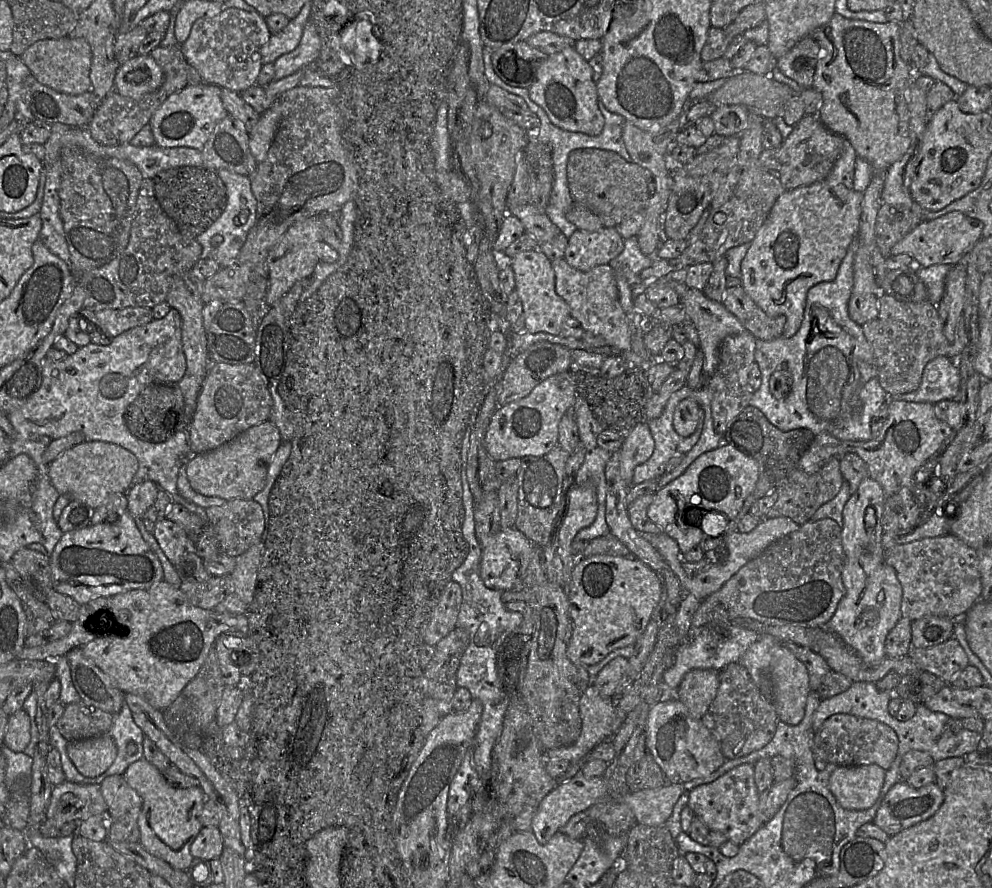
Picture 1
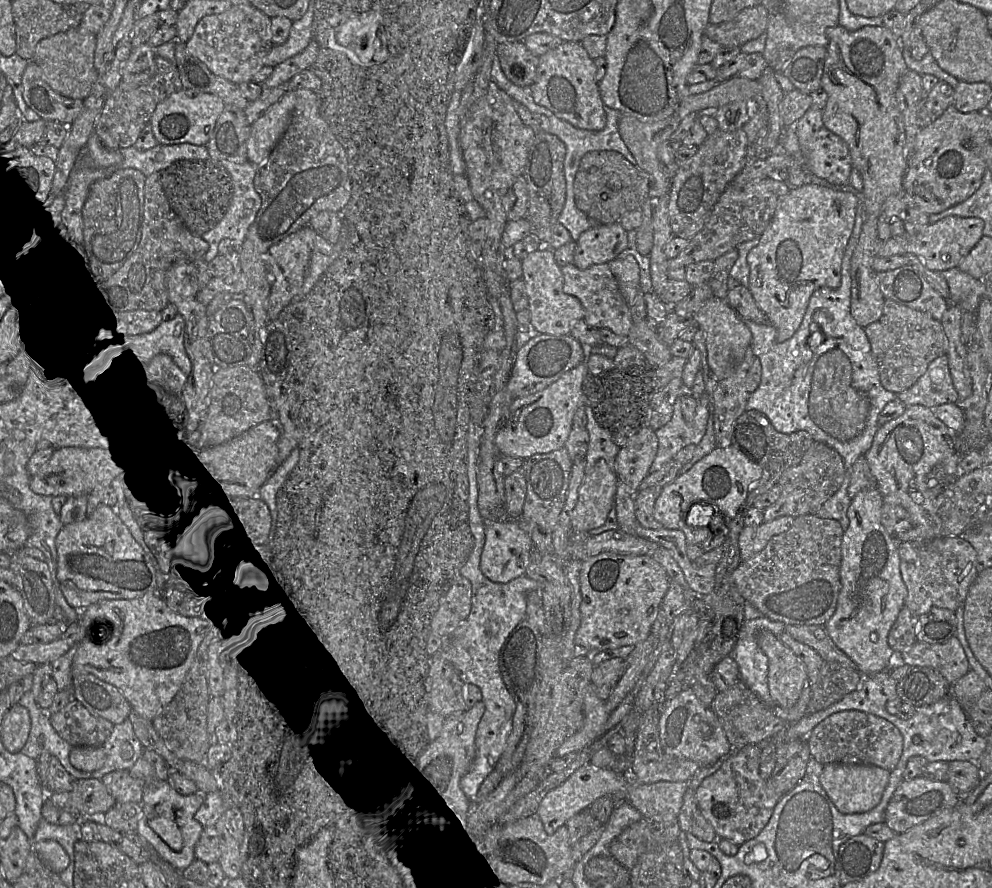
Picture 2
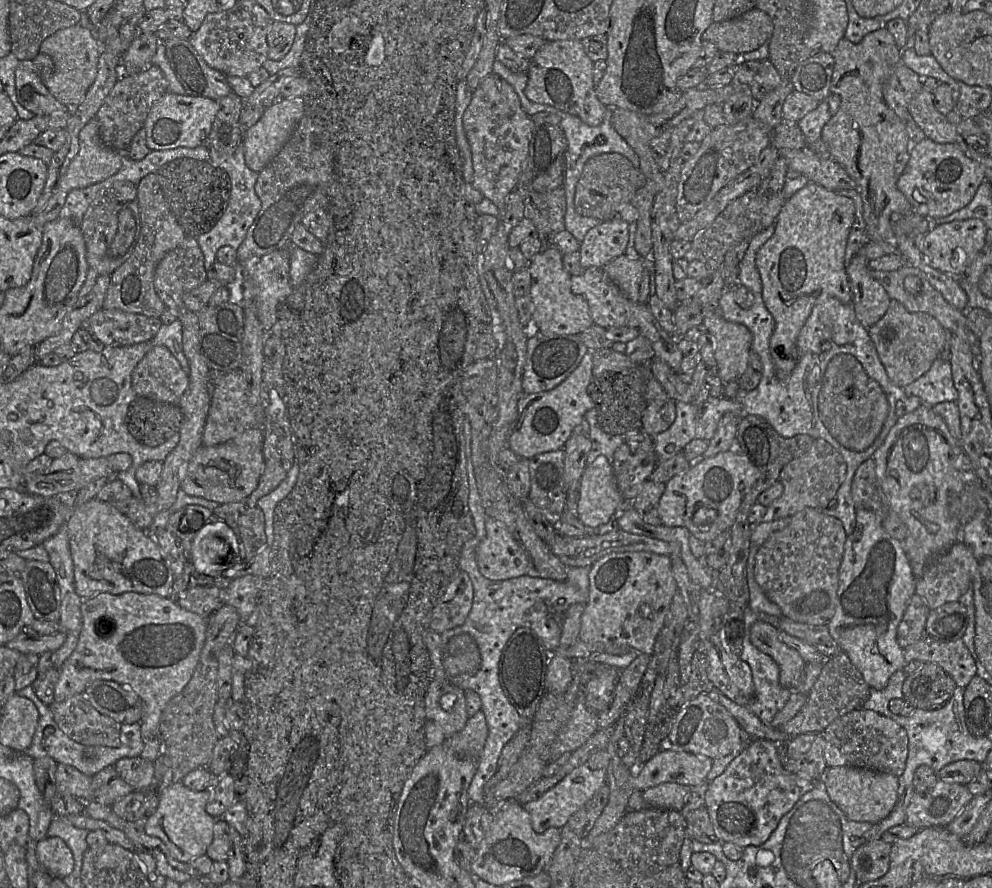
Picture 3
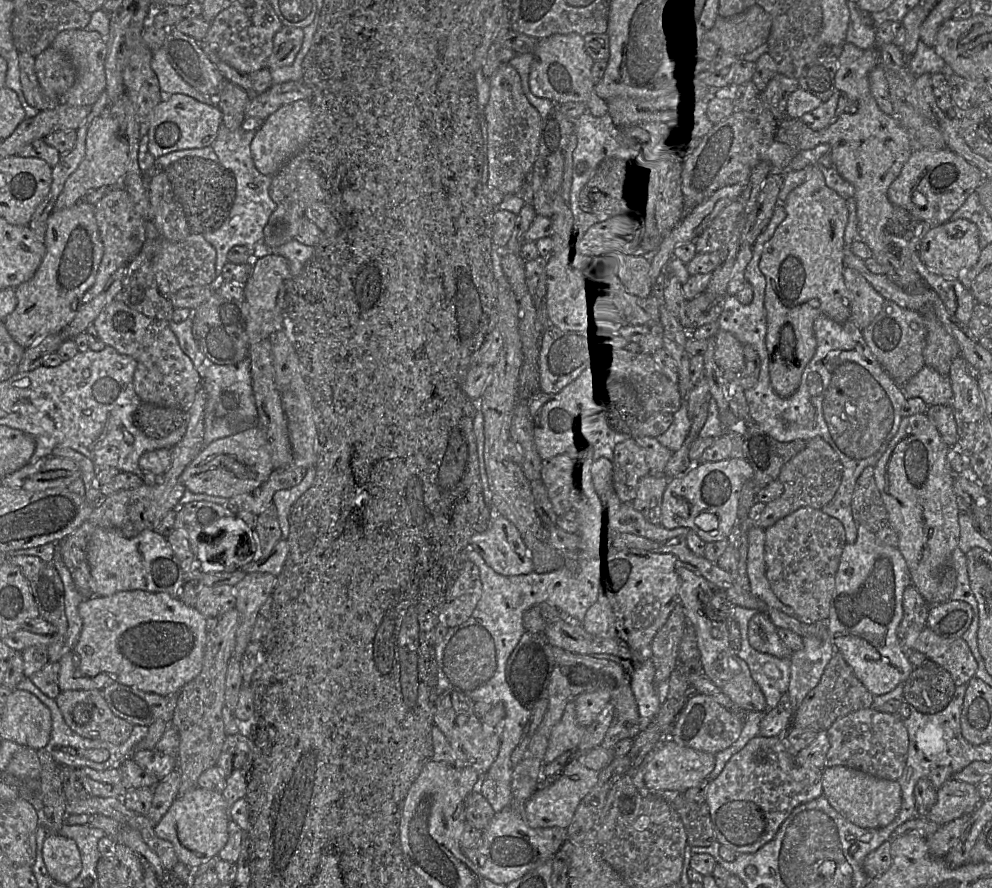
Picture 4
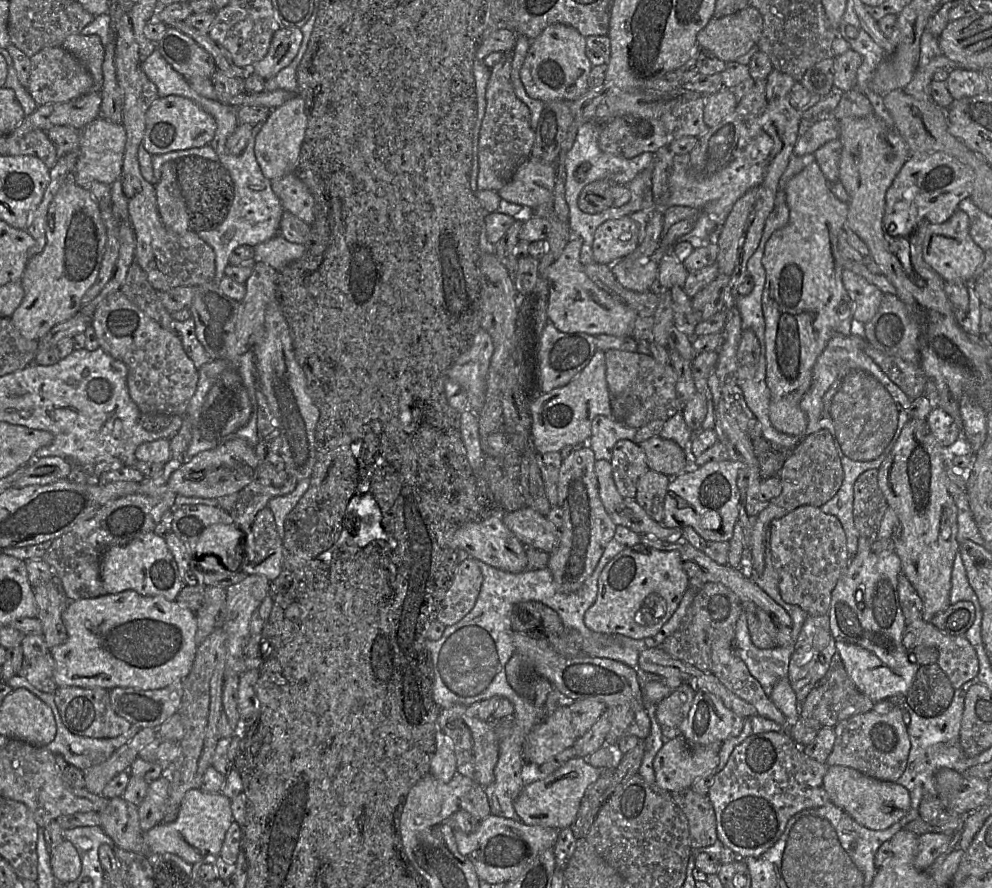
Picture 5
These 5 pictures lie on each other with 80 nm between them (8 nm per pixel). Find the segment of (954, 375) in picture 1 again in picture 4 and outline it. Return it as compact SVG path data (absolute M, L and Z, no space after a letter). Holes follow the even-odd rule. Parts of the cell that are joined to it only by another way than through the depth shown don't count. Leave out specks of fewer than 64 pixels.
M925 366L903 386L907 399L921 398L928 406L949 404L953 399L953 390L948 375L942 375L935 369Z

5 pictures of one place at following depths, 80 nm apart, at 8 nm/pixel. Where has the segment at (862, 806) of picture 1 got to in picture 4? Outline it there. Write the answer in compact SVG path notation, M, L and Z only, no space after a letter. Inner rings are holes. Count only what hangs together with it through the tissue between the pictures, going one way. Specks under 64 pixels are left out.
M847 766L825 767L822 774L823 795L847 820L865 828L890 824L902 804L901 786L897 780L880 779Z

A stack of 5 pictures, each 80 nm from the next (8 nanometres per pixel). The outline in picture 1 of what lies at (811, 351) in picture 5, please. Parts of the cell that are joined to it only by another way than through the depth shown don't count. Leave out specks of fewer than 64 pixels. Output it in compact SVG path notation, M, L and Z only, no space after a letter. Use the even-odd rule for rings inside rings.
M826 179L816 181L812 184L800 186L794 189L786 189L775 201L765 222L757 231L754 239L750 242L750 247L741 262L741 285L748 296L770 317L785 316L786 323L784 326L782 337L789 338L793 336L800 328L804 309L806 305L806 297L808 290L820 283L833 281L840 266L840 263L846 255L847 249L851 242L858 234L862 212L863 194L859 191L847 188L838 182L829 182Z

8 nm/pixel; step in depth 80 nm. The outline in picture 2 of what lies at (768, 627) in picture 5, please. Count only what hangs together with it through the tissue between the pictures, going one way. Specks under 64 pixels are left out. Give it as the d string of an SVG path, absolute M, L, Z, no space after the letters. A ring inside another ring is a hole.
M768 630L757 634L757 643L768 658L768 687L773 705L781 709L793 707L805 686L811 685L804 664Z

